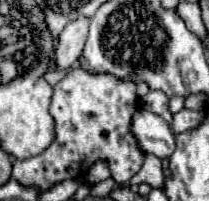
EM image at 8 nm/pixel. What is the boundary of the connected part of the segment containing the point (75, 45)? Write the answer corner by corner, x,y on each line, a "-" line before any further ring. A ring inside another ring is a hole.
79,17
61,31
55,45
55,57
53,57
53,63
59,71
65,71
77,65
77,59
81,57
81,51
87,39
87,29
89,29
89,19

